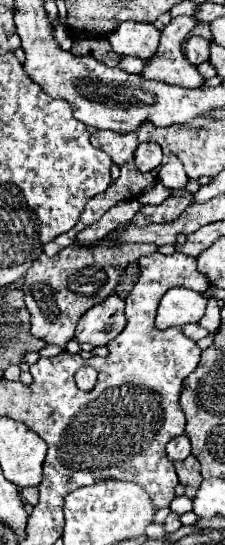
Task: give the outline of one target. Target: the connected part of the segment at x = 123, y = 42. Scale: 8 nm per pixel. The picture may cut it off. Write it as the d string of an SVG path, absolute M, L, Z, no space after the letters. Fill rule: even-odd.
M124 22L108 36L108 40L114 52L147 60L156 54L160 30L152 24Z

